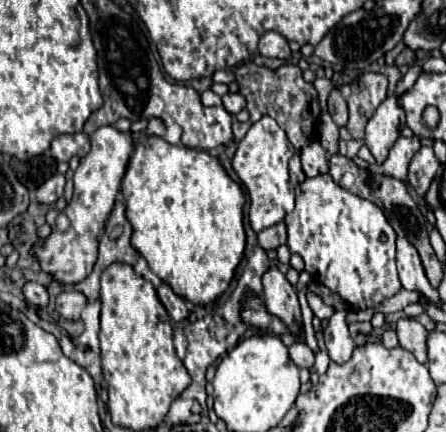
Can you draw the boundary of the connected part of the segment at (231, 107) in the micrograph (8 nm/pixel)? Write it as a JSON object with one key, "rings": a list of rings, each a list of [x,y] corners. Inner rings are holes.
{"rings":[[[226,93],[224,97],[222,97],[222,103],[224,103],[224,107],[226,107],[226,111],[228,113],[232,113],[232,115],[236,115],[238,111],[242,111],[244,107],[246,107],[246,99],[240,95],[240,93]]]}

